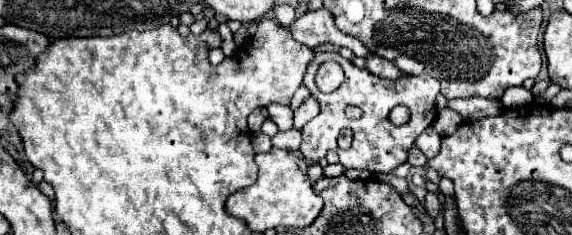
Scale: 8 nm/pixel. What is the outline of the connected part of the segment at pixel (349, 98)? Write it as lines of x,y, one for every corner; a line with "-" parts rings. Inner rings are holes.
315,53
315,59
311,61
311,65
307,69
303,85
307,85
311,95
317,97
317,101
321,103
321,113
315,119
311,119
309,123
305,123
301,129
301,133
303,133
301,153
307,161
313,161
313,163
323,159
329,149
339,151
337,135
341,129
349,127
349,129
353,129
353,143
351,143
349,151
341,151
341,165
345,169
367,169
373,173
389,173
397,165
405,163
407,151
411,149
415,139
437,117
435,97
439,93
439,85
409,85
409,83
401,83
401,77
399,77
399,81
387,81
387,79
371,75
367,69
355,67
351,61
343,59
339,53
-
325,61
337,61
345,71
345,81
341,83
341,87
329,95
321,95
315,85
315,73
321,67
321,63
325,63
-
397,105
403,105
411,111
409,123
405,123
401,127
391,125
391,121
387,119
391,109
-
347,107
359,107
363,111
363,115
359,119
349,119
345,115

